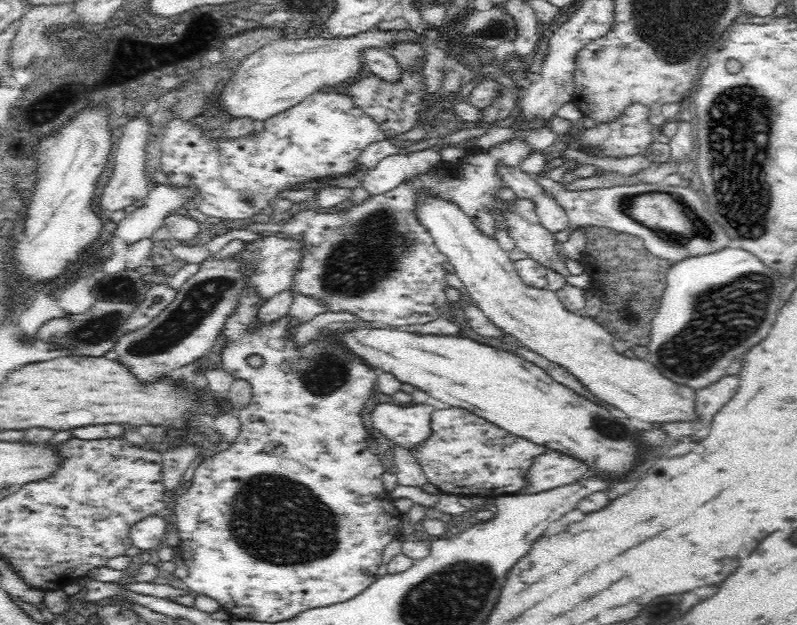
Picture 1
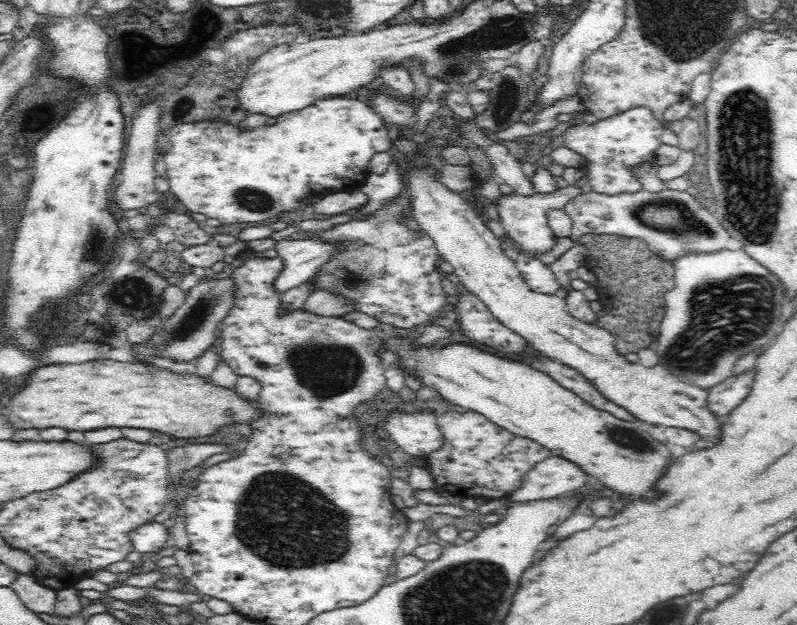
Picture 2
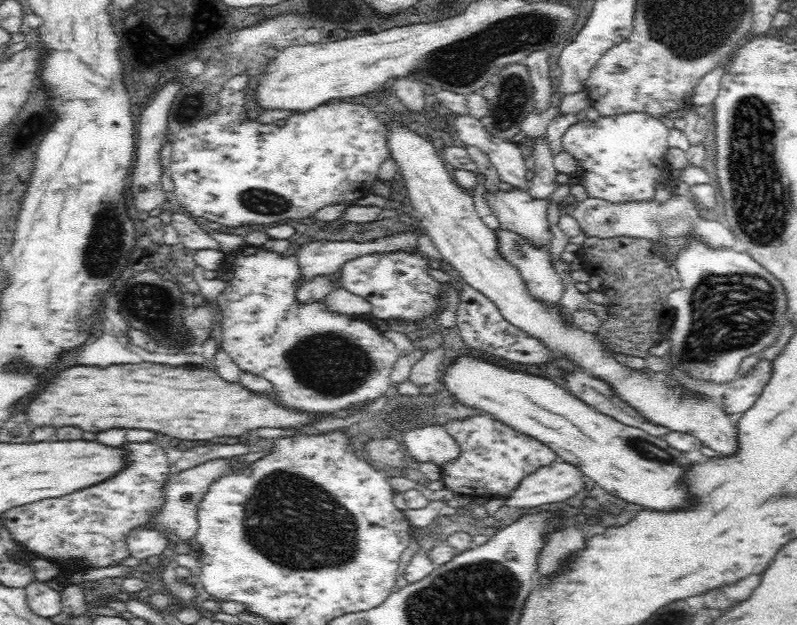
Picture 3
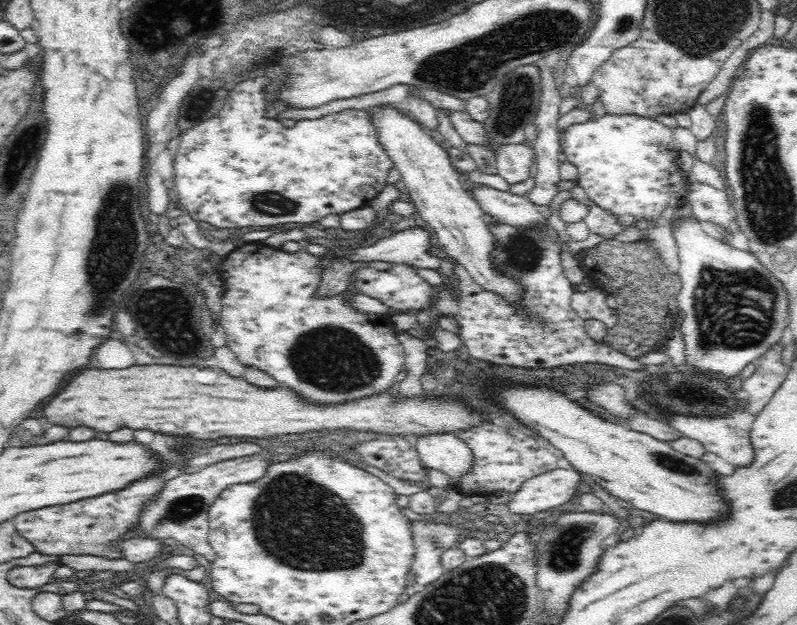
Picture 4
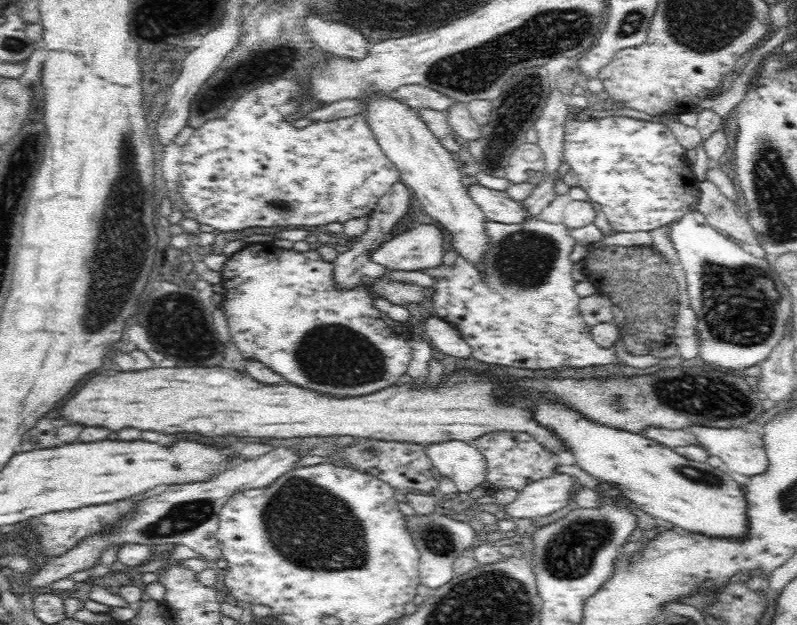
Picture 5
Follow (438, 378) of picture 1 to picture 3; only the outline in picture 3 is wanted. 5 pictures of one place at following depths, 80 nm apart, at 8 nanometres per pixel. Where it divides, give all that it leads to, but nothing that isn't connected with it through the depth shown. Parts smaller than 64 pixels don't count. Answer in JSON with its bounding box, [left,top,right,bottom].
[438,354,690,510]

